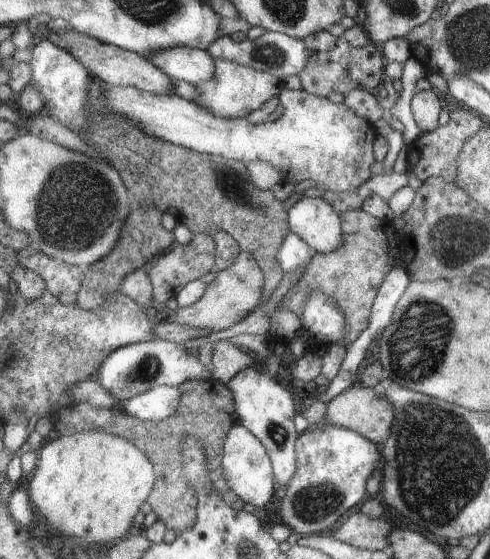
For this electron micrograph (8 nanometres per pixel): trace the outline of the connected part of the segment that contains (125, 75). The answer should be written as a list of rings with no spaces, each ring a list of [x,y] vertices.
[[[68,29],[62,34],[49,35],[48,39],[57,43],[59,47],[63,47],[65,51],[71,51],[73,55],[77,56],[90,69],[91,75],[95,75],[95,78],[103,85],[119,87],[134,86],[139,91],[149,91],[149,93],[157,93],[157,95],[175,94],[177,82],[163,73],[159,67],[153,65],[149,59],[137,55],[137,53],[121,49],[115,45],[101,43],[101,41],[97,41],[93,37],[87,37],[87,35],[77,33],[77,31],[72,29]]]

